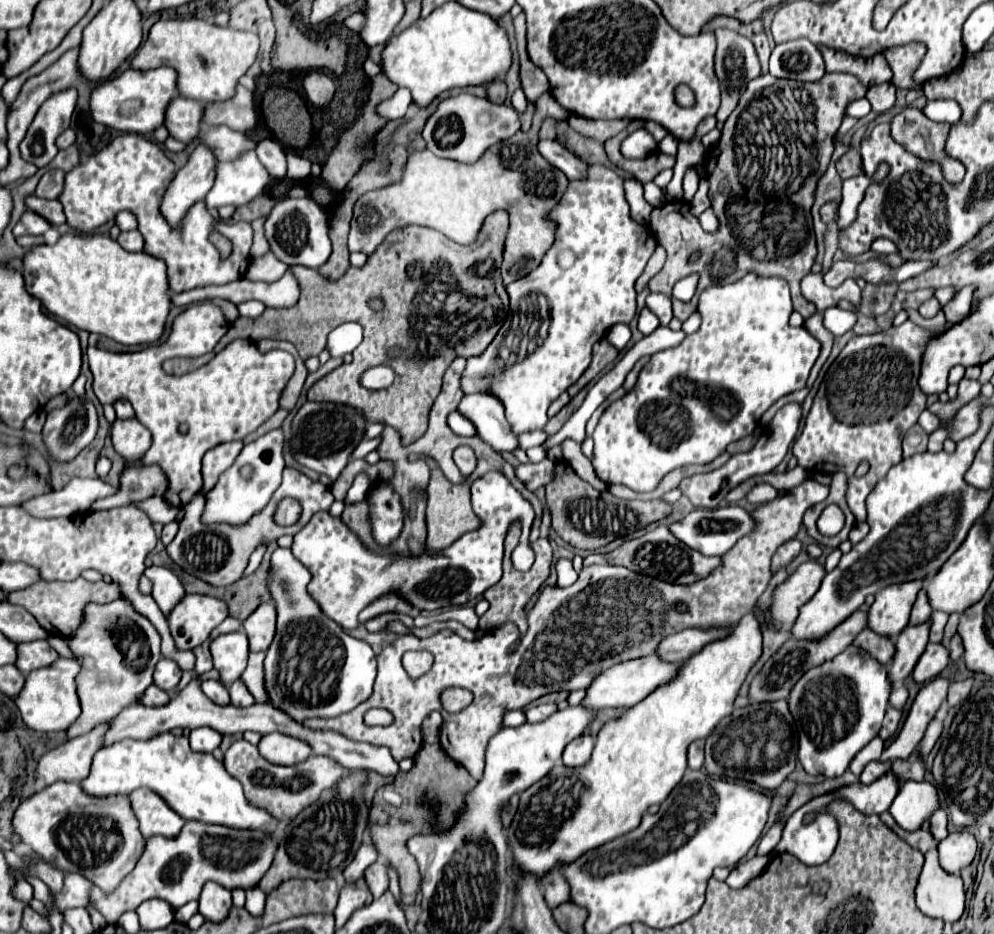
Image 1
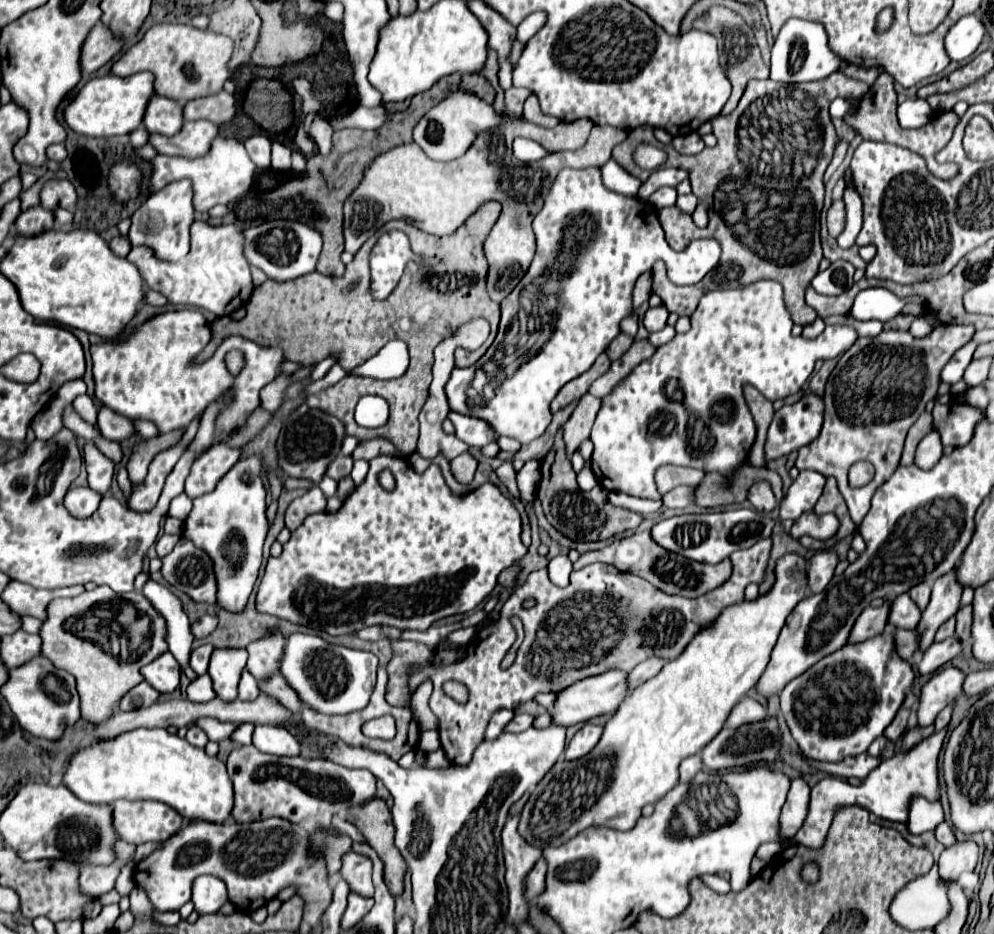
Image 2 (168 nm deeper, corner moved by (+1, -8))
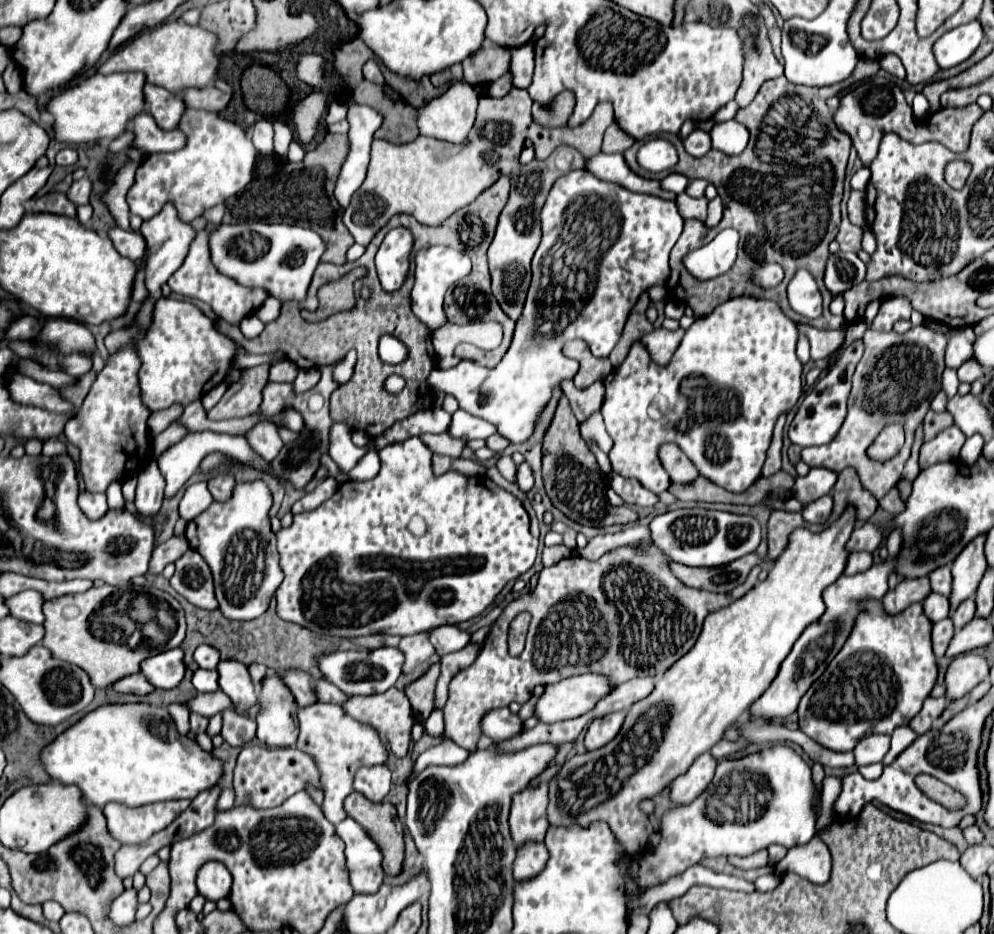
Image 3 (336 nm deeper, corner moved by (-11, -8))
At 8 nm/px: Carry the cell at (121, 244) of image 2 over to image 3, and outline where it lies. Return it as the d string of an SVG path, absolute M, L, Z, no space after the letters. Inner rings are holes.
M115 227L109 231L109 239L117 249L117 253L121 253L123 257L129 257L131 261L141 259L145 253L145 239L139 231L123 231Z

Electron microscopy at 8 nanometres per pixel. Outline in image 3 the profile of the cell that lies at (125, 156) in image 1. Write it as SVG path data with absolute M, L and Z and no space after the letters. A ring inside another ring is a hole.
M207 225L203 231L199 231L195 235L195 241L191 243L191 249L183 261L183 265L169 277L169 287L173 293L179 293L179 295L185 295L185 297L193 297L193 299L199 299L203 303L207 303L213 313L231 323L231 325L239 325L247 315L251 315L253 311L257 311L261 307L261 303L269 297L267 291L263 289L249 289L249 287L243 287L239 283L235 283L233 279L221 275L211 259L209 259L209 247L207 247L207 235L209 235L209 229L213 229L215 225Z

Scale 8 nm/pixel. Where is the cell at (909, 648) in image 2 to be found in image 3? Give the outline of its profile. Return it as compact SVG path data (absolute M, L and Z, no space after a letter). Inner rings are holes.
M943 619L939 623L933 623L933 651L937 659L945 655L945 649L949 647L949 641L955 635L955 625L951 619Z

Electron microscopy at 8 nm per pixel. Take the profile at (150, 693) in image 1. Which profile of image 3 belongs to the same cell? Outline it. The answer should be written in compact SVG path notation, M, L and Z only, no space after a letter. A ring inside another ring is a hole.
M133 673L129 677L123 677L121 681L115 681L111 685L111 689L119 691L119 693L135 693L135 695L145 695L149 691L153 691L153 685L143 677L143 673Z

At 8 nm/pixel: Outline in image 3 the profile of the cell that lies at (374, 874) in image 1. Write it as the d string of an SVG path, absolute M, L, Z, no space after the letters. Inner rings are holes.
M351 817L343 819L335 825L335 833L345 843L345 861L349 883L355 893L377 893L383 883L383 867L381 867L381 851L371 841L371 837L363 831L357 821Z

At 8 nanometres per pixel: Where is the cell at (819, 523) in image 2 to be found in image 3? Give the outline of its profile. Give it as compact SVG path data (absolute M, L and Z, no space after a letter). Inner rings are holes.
M827 493L827 495L819 497L817 501L805 505L805 509L803 509L803 519L805 519L807 523L813 523L813 525L825 523L827 517L831 515L831 509L833 509L833 495Z

